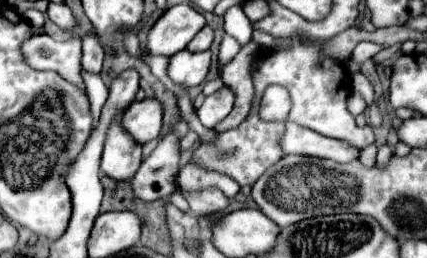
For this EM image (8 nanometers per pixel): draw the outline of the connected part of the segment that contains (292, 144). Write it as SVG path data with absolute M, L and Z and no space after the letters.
M286 123L282 149L286 155L310 155L320 159L332 159L336 163L350 163L360 157L360 149L350 145L348 141L324 137L296 123Z

